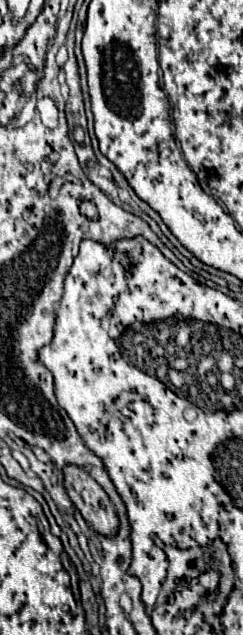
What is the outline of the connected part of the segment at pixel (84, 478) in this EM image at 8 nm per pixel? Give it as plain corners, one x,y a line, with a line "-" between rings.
66,464
62,472
64,472
64,488
74,506
80,510
82,518
96,532
112,536
112,532
116,532
118,528
118,516
102,486
80,466

